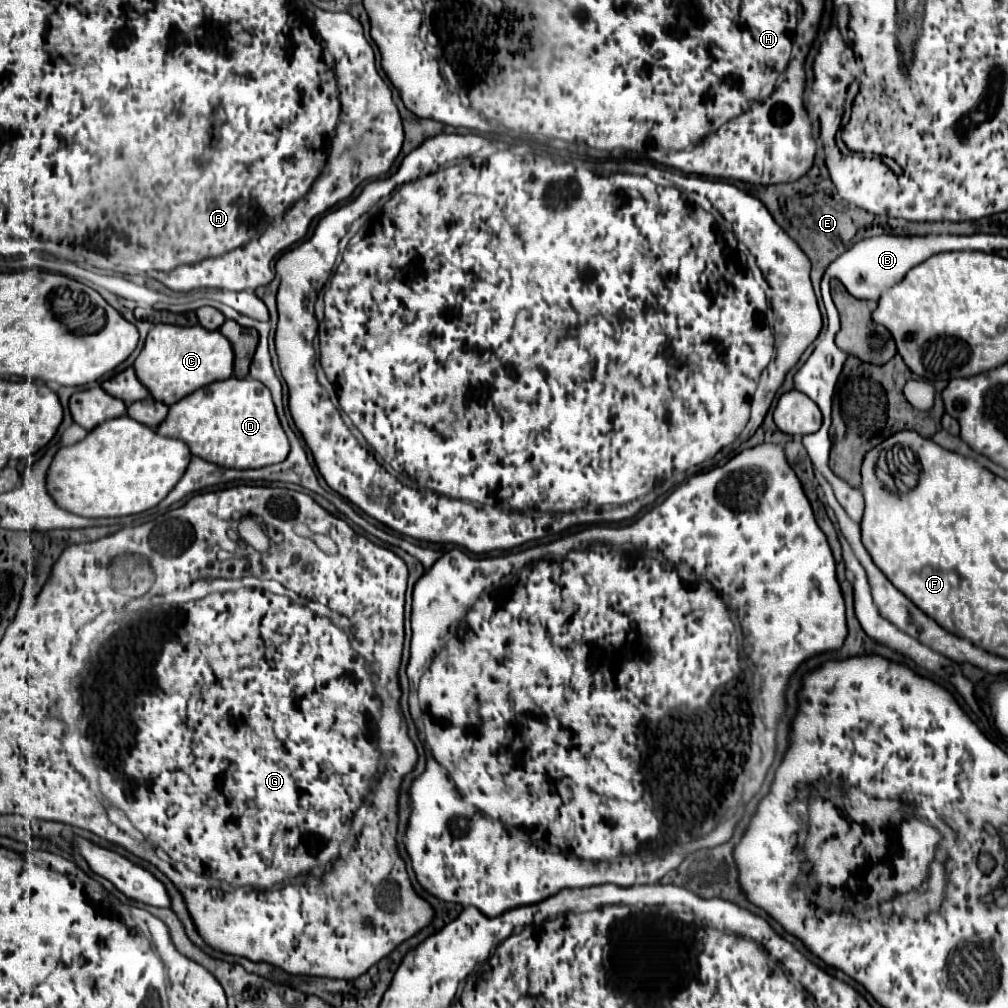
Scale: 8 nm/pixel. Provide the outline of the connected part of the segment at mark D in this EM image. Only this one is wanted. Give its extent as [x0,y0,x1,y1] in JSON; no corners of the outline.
[158,377,290,469]

